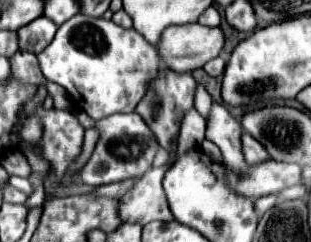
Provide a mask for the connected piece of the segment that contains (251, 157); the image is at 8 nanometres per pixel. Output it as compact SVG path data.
M243 133L243 153L245 153L247 163L251 163L249 167L255 167L255 165L265 163L265 161L271 159L267 149L255 137L251 137L249 133Z

